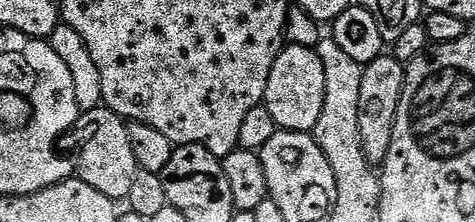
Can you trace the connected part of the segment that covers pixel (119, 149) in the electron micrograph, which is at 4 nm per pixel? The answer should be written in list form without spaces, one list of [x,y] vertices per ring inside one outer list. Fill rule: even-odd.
[[[103,105],[91,111],[81,112],[80,123],[81,126],[94,127],[94,132],[83,141],[82,152],[76,155],[77,178],[92,185],[96,193],[104,193],[104,197],[115,201],[129,200],[139,169],[136,157],[132,153],[132,140],[128,137],[127,120]]]

